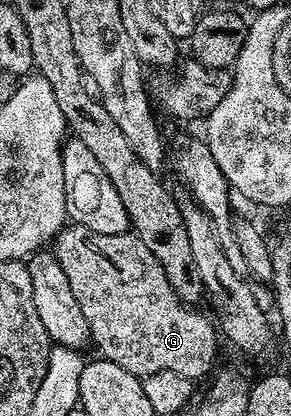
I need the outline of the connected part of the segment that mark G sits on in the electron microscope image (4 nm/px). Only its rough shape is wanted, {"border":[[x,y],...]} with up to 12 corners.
{"border":[[67,225],[53,250],[91,343],[198,381],[217,327],[135,234]]}

